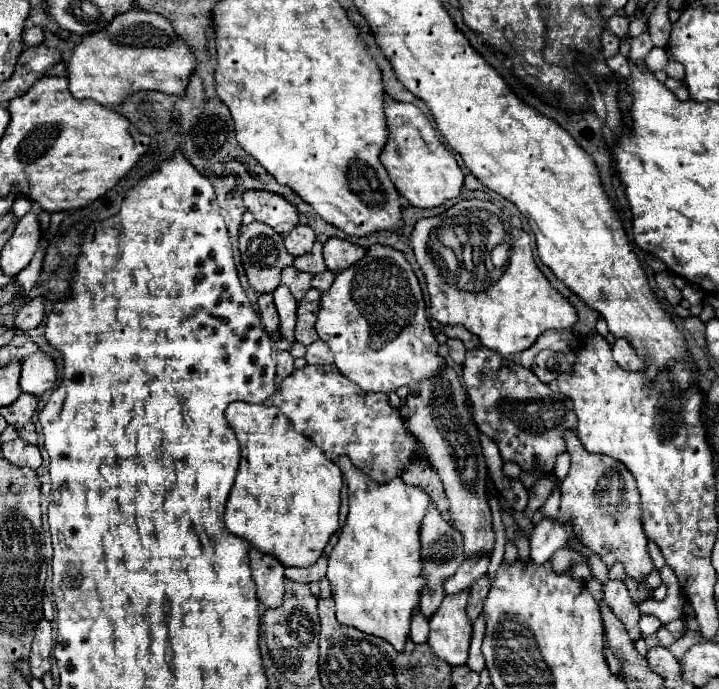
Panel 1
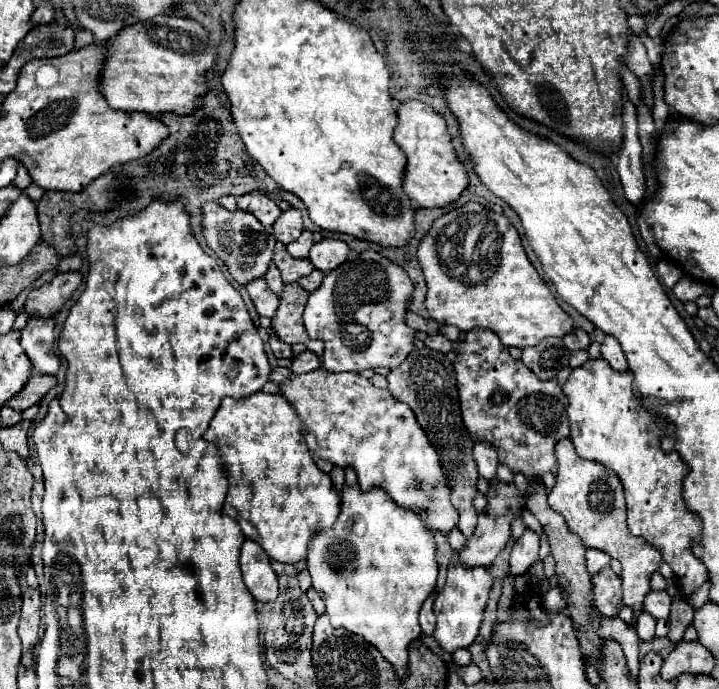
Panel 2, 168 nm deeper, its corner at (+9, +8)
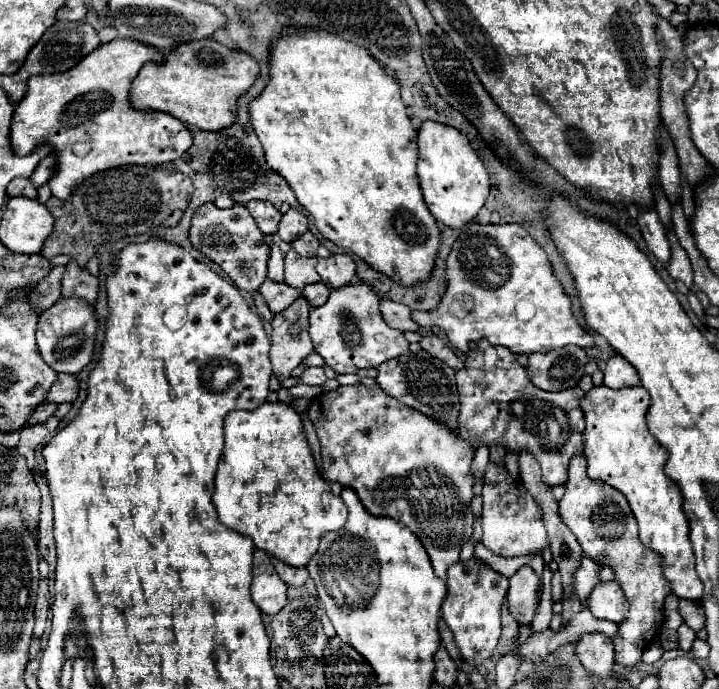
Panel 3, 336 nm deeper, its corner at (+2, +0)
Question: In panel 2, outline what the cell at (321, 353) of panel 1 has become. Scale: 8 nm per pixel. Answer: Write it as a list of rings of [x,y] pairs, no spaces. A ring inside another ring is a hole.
[[[304,350],[302,354],[298,354],[298,356],[292,360],[292,372],[294,372],[294,374],[304,374],[304,372],[316,370],[318,366],[320,366],[320,358],[318,358],[318,354],[314,354],[312,350]]]

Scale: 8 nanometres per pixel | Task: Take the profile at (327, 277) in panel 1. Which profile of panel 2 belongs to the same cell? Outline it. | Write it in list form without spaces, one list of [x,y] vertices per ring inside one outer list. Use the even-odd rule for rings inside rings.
[[[314,270],[312,274],[308,274],[308,276],[300,278],[300,280],[298,280],[298,284],[300,284],[304,290],[308,290],[308,292],[314,292],[314,290],[320,286],[322,278],[324,278],[324,274],[322,274],[320,270]]]

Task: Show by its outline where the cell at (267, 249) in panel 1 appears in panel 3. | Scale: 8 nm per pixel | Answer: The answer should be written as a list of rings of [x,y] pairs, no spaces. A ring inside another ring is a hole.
[[[207,202],[197,208],[197,212],[191,218],[189,228],[189,240],[193,248],[197,248],[201,254],[205,254],[209,260],[221,266],[221,270],[235,282],[237,288],[255,292],[267,278],[267,256],[269,256],[269,244],[265,242],[265,236],[255,228],[255,220],[251,218],[249,210],[243,204],[219,210],[215,204]]]

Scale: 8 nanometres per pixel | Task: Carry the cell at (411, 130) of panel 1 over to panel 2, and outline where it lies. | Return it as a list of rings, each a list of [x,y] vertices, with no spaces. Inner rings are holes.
[[[420,100],[402,102],[396,116],[398,116],[398,126],[394,130],[394,142],[406,152],[408,158],[402,184],[406,196],[420,208],[446,206],[454,202],[460,196],[460,192],[468,186],[468,176],[464,166],[458,162],[454,154],[444,118]]]

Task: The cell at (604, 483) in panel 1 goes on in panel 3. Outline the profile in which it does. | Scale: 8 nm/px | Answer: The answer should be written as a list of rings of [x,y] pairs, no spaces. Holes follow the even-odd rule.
[[[581,454],[573,456],[569,464],[569,480],[565,484],[565,496],[559,502],[559,514],[579,540],[585,556],[599,562],[601,566],[609,566],[619,576],[617,584],[623,588],[623,594],[629,602],[629,612],[613,638],[615,664],[639,664],[643,650],[661,632],[665,620],[663,602],[671,594],[671,586],[667,586],[667,580],[663,580],[663,570],[659,568],[659,556],[655,556],[655,552],[639,542],[637,520],[625,496],[603,482],[591,480],[587,476],[587,464]]]

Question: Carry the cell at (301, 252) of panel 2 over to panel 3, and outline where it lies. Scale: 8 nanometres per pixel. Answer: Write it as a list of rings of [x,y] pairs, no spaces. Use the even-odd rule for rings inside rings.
[[[305,232],[305,234],[301,234],[291,246],[293,246],[293,250],[295,250],[299,256],[317,256],[319,240],[317,240],[311,232]]]

